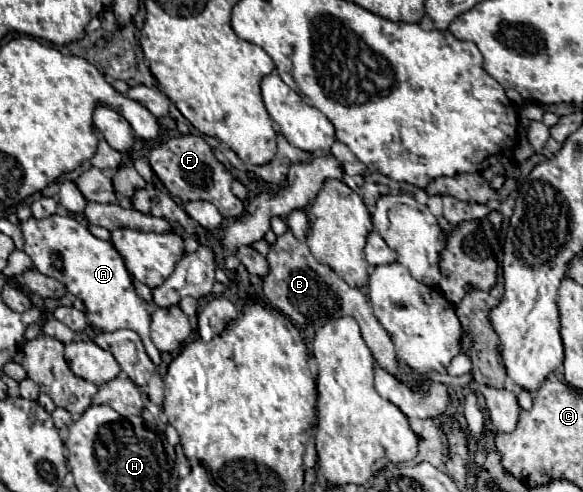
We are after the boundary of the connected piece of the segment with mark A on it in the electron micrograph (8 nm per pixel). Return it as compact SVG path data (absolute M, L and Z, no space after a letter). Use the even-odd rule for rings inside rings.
M49 216L43 220L29 218L27 222L21 222L23 238L25 238L25 254L33 260L35 268L41 274L49 274L51 278L63 282L69 294L75 294L85 304L85 316L93 328L99 332L115 332L121 328L135 330L149 354L149 358L159 366L161 354L153 346L149 338L149 324L151 324L151 306L137 296L133 288L131 274L125 268L123 256L115 250L111 242L95 238L85 226L81 226L71 216ZM59 252L63 258L63 272L53 268L51 254Z

